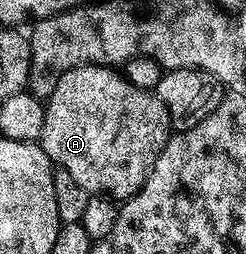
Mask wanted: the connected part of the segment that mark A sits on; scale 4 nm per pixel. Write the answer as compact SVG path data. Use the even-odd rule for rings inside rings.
M78 66L69 72L65 72L65 76L61 76L61 80L57 80L57 88L53 88L51 95L45 99L43 111L45 112L45 124L41 128L38 143L42 146L44 152L51 157L52 163L58 169L69 172L69 176L73 176L73 180L77 180L77 184L81 184L81 188L85 188L88 194L112 200L129 199L143 187L153 164L157 160L157 156L163 151L168 138L173 133L171 117L163 101L152 91L135 87L118 69L109 66Z

